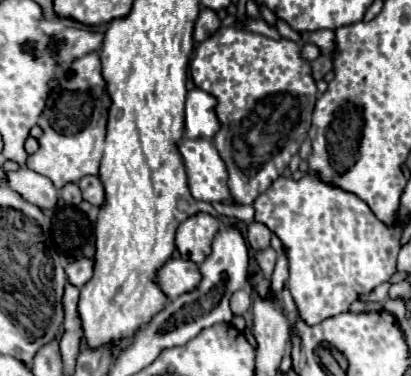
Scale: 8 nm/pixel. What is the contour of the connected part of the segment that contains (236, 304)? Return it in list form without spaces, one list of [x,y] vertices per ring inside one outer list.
[[[238,290],[236,294],[232,294],[232,302],[230,302],[230,306],[232,306],[232,312],[234,312],[234,314],[244,314],[244,312],[250,310],[250,306],[252,306],[252,298],[250,298],[248,292]]]

